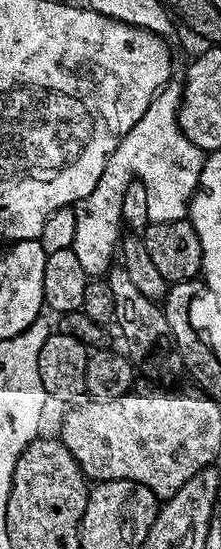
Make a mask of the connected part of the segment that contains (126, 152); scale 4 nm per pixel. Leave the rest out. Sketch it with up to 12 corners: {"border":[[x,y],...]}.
{"border":[[167,85],[74,207],[87,276],[116,259],[130,183],[150,223],[187,218],[204,152]]}

